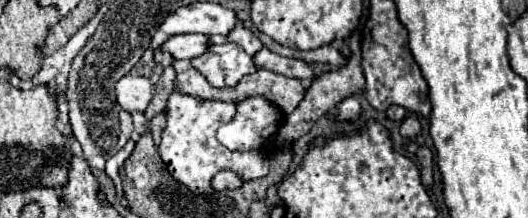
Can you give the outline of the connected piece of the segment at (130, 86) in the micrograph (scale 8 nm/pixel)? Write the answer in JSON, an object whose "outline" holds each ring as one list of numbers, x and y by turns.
{"outline":[[125,74,117,84,115,84,115,94,117,94,117,102,123,110,127,112,143,112,151,98,153,98,153,84,149,78,145,76,131,76]]}

